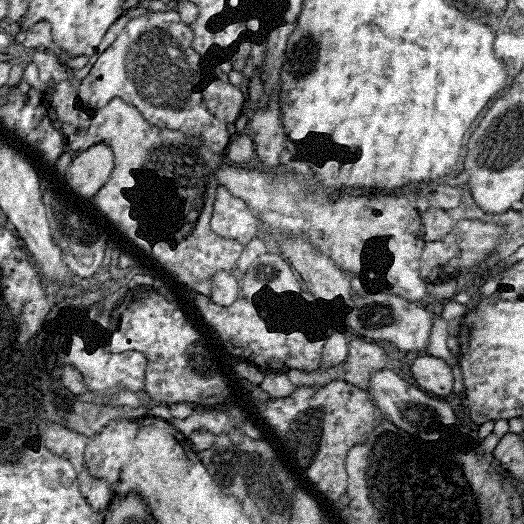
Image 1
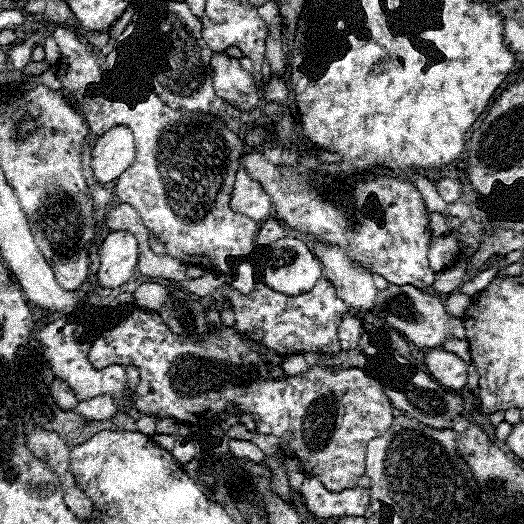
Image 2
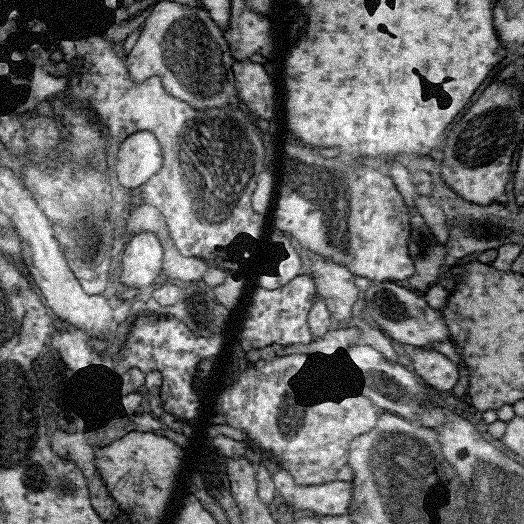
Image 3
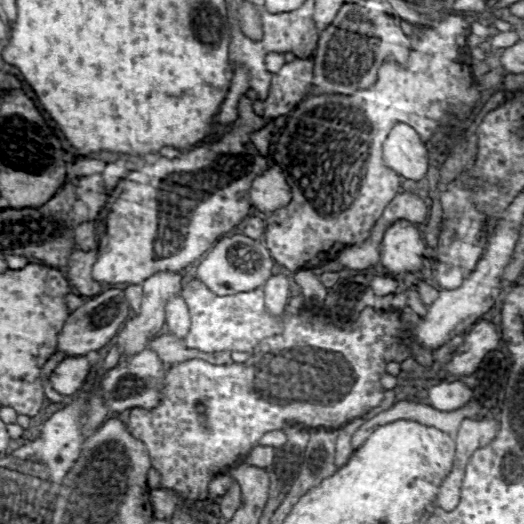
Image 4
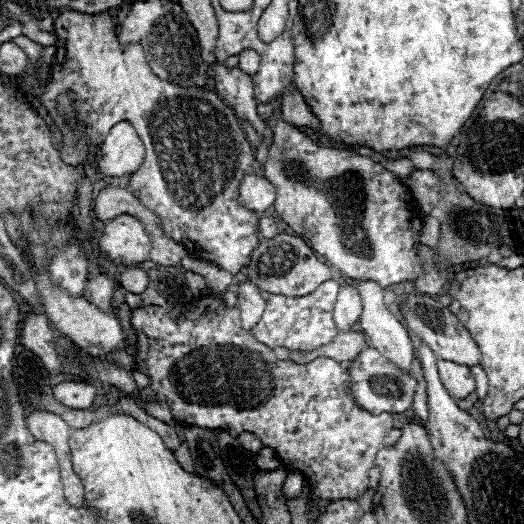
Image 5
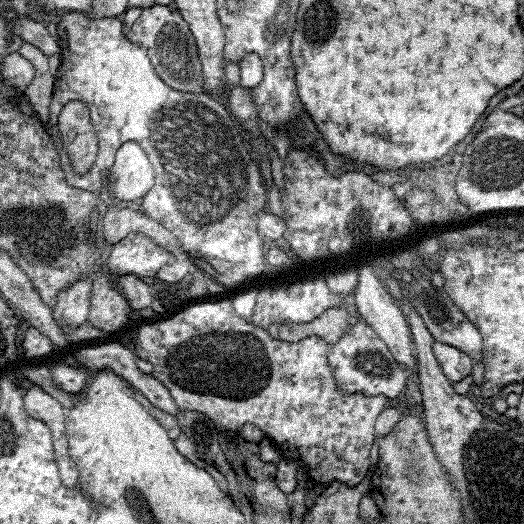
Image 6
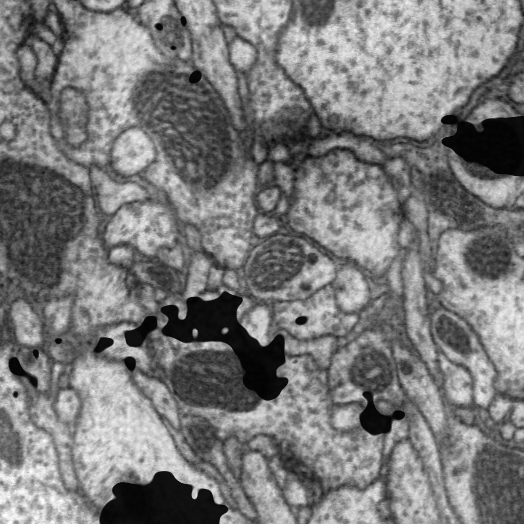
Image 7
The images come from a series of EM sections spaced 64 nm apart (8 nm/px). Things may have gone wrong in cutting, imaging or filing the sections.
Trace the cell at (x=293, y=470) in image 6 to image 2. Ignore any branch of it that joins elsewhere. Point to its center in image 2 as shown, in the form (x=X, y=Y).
(x=354, y=502)

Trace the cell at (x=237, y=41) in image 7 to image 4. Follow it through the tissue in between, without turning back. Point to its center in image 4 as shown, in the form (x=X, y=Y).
(x=273, y=61)

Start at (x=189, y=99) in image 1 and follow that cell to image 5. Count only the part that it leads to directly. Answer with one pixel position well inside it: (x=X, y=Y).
(x=170, y=44)

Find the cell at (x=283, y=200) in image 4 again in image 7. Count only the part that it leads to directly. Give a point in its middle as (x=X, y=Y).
(x=268, y=199)

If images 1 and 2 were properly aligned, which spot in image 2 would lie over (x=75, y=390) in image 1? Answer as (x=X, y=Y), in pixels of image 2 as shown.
(x=61, y=403)

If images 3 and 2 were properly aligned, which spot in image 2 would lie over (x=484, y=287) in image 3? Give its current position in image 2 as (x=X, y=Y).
(x=501, y=291)

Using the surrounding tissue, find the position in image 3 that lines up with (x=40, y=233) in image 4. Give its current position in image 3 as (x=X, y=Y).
(x=461, y=228)

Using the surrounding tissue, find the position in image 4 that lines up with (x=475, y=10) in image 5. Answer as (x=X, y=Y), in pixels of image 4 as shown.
(x=48, y=10)

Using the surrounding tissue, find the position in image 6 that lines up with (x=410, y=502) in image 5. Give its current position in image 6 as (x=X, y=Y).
(x=405, y=486)

